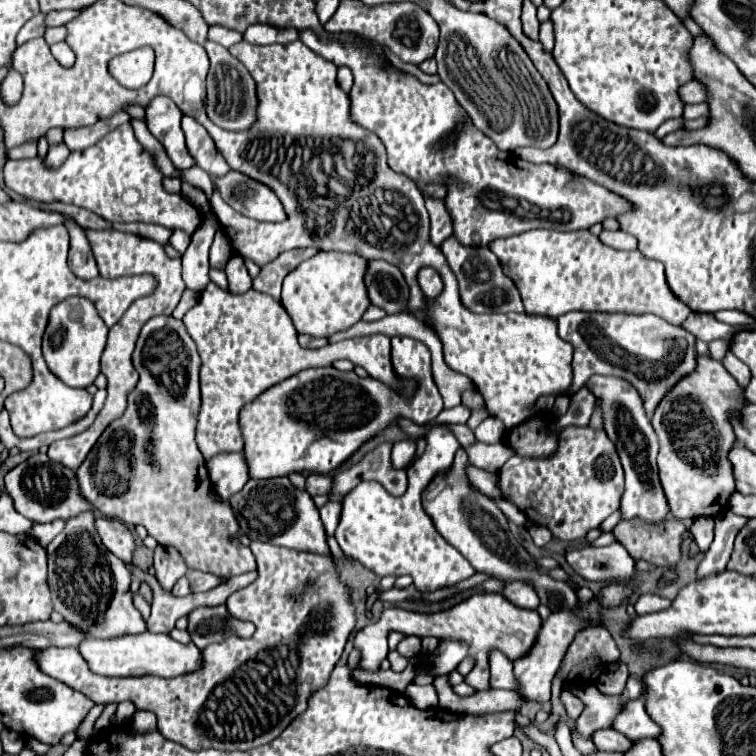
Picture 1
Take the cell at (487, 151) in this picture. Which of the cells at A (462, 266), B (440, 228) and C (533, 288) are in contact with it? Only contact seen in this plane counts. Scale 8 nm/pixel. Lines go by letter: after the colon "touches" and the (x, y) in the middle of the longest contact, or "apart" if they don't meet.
A: touches (467, 246)
B: touches (448, 215)
C: touches (535, 229)

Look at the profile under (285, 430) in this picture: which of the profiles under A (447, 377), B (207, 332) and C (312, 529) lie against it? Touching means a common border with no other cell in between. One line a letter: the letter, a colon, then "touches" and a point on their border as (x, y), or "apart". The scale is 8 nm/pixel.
A: touches (435, 384)
B: touches (398, 375)
C: touches (268, 477)

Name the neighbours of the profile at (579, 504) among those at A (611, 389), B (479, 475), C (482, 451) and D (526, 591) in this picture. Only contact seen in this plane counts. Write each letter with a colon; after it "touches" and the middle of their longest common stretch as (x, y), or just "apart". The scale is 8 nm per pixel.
A: touches (621, 466)
B: touches (498, 486)
C: touches (503, 463)
D: apart

